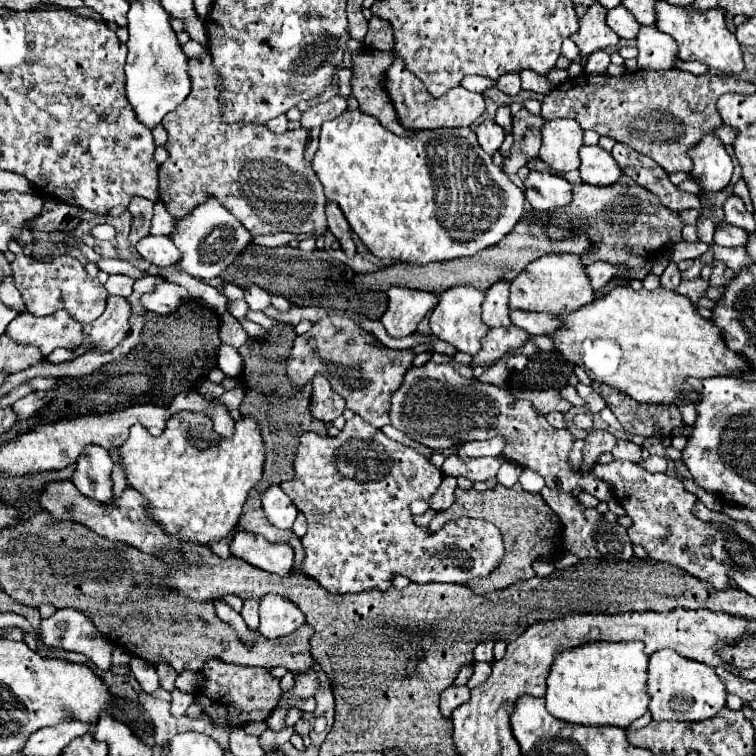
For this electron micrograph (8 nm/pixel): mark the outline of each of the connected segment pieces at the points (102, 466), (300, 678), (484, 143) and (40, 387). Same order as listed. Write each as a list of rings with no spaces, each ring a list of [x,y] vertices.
[[[89,444],[85,452],[77,458],[73,484],[83,496],[109,502],[113,496],[111,468],[113,468],[113,462],[107,450],[101,446]]]
[[[301,672],[301,674],[295,674],[295,684],[289,690],[289,694],[299,700],[307,700],[315,696],[317,688],[319,688],[317,672]]]
[[[483,120],[477,128],[475,128],[475,134],[479,138],[479,144],[485,152],[493,154],[505,140],[505,132],[503,128],[495,122],[495,120]]]
[[[38,377],[36,379],[27,380],[27,382],[33,386],[33,390],[44,391],[53,389],[55,387],[55,384],[57,384],[57,380],[57,378]]]

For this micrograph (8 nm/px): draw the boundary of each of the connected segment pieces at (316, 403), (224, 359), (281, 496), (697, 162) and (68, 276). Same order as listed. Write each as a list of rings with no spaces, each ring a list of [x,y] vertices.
[[[315,376],[313,378],[313,398],[311,398],[311,414],[329,424],[333,422],[337,416],[343,414],[345,410],[345,400],[341,400],[341,396],[337,396],[337,392],[333,392],[329,380],[325,380],[325,376]]]
[[[221,344],[221,348],[219,348],[219,368],[227,376],[231,376],[231,378],[239,376],[241,370],[243,370],[243,358],[241,358],[241,354],[233,346]]]
[[[269,486],[263,494],[263,510],[271,524],[277,528],[291,528],[297,516],[295,504],[281,490],[281,486]]]
[[[715,134],[705,136],[689,156],[693,160],[691,176],[701,182],[703,190],[723,190],[729,184],[733,162],[725,144]]]
[[[15,240],[9,242],[9,250],[15,254],[15,260],[11,262],[13,280],[17,290],[23,294],[27,312],[35,316],[47,316],[55,310],[67,310],[81,324],[89,324],[103,314],[105,300],[109,294],[97,278],[91,278],[87,274],[85,266],[75,256],[57,254],[51,256],[49,262],[41,262],[33,256],[25,256],[23,248]]]

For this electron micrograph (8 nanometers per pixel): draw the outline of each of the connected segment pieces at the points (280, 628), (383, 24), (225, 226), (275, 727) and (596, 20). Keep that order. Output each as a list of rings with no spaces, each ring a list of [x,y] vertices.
[[[265,594],[259,606],[259,632],[265,638],[281,638],[305,624],[305,614],[289,600],[277,594]]]
[[[373,16],[369,20],[369,32],[363,42],[369,50],[389,50],[391,52],[393,50],[393,30],[389,22]]]
[[[213,196],[205,204],[199,204],[197,210],[189,212],[189,216],[175,220],[169,238],[181,250],[181,272],[203,280],[221,276],[221,272],[225,272],[225,268],[229,268],[243,252],[243,248],[251,242],[249,230],[243,228],[243,224]]]
[[[283,694],[281,700],[279,700],[279,706],[277,706],[277,708],[271,712],[271,716],[265,720],[267,726],[269,726],[273,732],[279,732],[279,730],[287,728],[287,724],[285,724],[285,716],[287,716],[287,712],[289,712],[289,706],[287,706],[285,694]]]
[[[595,2],[589,6],[583,18],[579,18],[579,30],[571,36],[571,40],[579,46],[581,56],[589,56],[597,50],[605,50],[609,46],[617,46],[619,36],[605,24],[605,8]]]

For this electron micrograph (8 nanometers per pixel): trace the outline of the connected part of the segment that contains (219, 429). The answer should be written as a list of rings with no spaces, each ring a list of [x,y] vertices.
[[[215,406],[213,410],[207,410],[207,414],[213,420],[213,428],[221,436],[231,436],[233,434],[233,418],[223,406]]]

